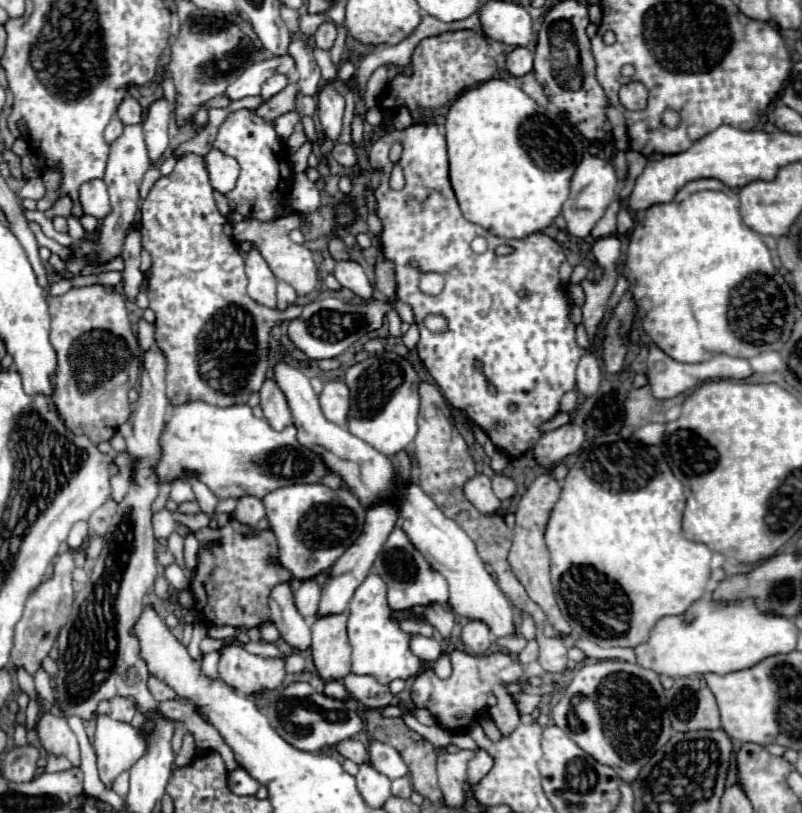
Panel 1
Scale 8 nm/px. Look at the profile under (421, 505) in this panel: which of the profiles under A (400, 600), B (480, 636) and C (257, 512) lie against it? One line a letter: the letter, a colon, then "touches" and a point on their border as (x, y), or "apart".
A: touches (426, 560)
B: touches (483, 623)
C: apart

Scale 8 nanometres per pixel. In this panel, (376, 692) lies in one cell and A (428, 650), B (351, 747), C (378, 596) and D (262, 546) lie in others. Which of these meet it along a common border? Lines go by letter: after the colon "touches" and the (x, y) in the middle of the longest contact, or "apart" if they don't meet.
A: apart
B: apart
C: touches (370, 675)
D: apart

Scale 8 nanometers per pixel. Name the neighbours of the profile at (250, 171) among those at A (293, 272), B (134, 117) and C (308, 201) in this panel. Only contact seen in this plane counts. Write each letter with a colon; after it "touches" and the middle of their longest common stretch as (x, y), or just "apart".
A: touches (262, 220)
B: apart
C: touches (288, 187)

